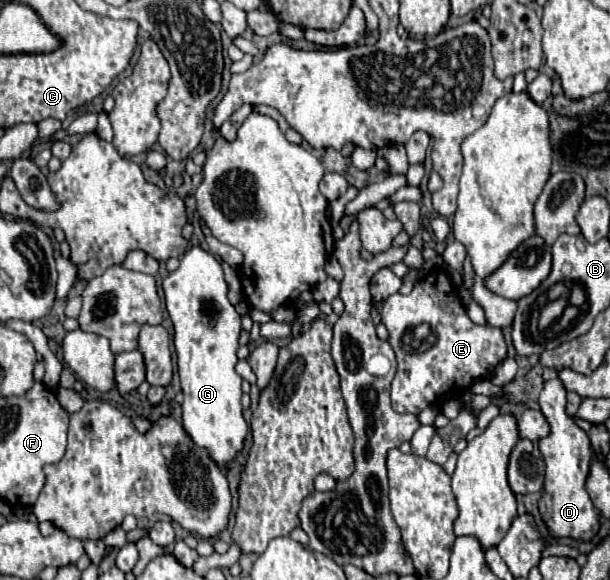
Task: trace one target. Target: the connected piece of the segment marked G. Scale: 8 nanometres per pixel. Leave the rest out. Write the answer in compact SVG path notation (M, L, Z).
M191 246L183 254L179 268L163 280L163 292L175 326L173 344L185 394L183 428L199 448L207 450L217 466L225 468L247 438L247 422L241 412L241 376L235 372L241 316L227 300L221 262L201 246Z

